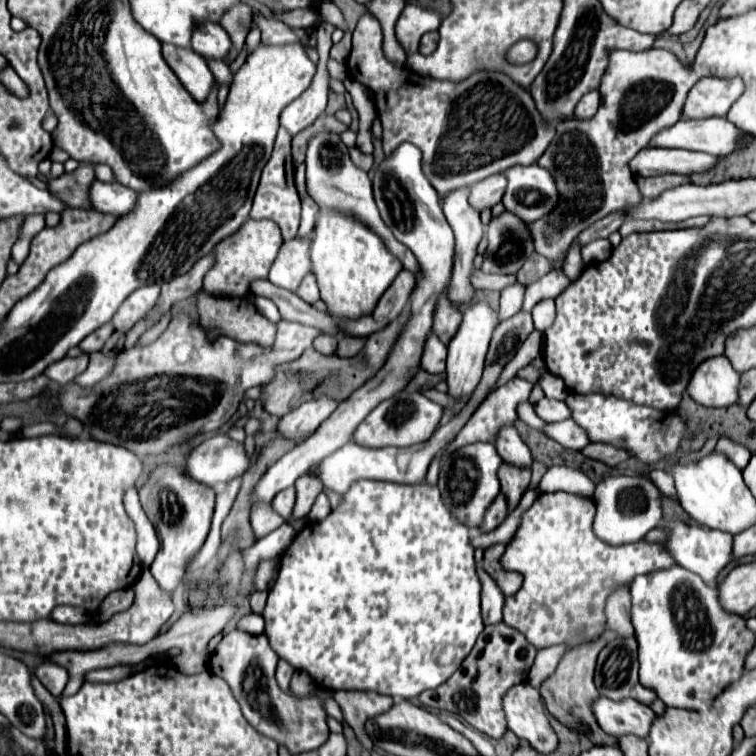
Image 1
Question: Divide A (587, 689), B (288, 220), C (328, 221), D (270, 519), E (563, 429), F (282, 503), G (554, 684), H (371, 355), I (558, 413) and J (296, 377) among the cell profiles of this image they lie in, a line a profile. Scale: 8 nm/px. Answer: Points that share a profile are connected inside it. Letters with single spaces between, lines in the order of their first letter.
A G
B
C
D
E
F
H J
I

